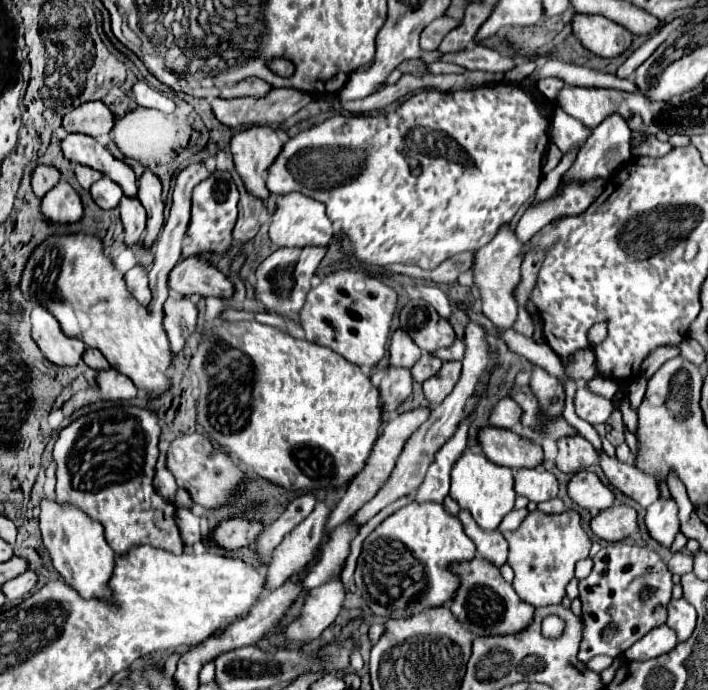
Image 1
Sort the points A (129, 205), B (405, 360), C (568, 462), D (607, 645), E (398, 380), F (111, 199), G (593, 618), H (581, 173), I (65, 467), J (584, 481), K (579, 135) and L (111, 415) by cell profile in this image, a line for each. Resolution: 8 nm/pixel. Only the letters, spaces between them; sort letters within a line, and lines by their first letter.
A
B
C
D G
E
F
H
I L
J
K

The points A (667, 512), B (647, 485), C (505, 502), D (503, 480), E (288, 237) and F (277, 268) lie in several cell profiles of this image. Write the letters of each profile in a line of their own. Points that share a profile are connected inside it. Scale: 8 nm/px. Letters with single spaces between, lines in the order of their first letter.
A
B
C D
E
F

